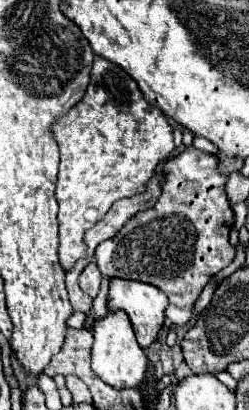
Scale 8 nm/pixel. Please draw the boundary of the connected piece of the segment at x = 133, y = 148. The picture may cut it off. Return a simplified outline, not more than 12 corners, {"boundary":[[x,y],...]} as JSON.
{"boundary":[[95,57],[53,125],[59,261],[117,199],[147,189],[173,127]]}

